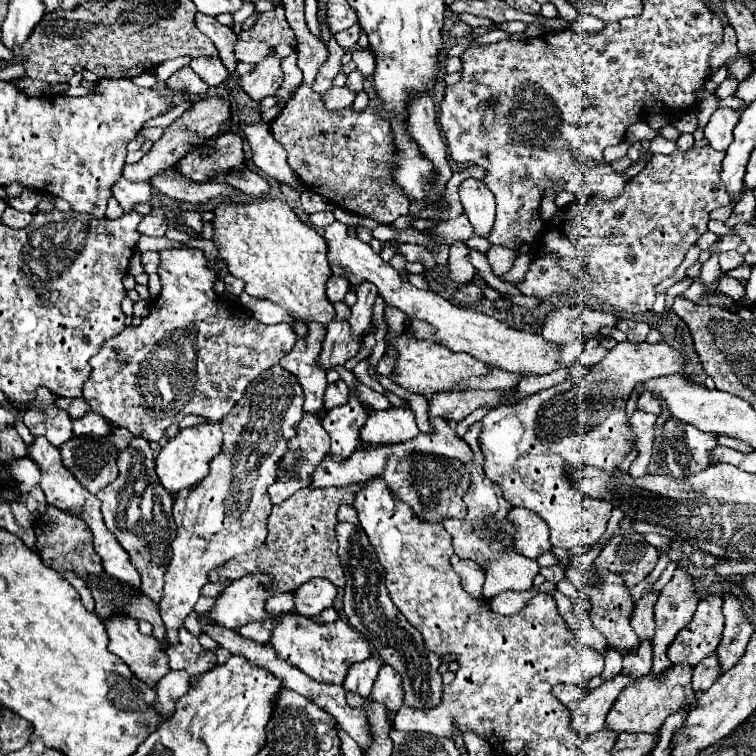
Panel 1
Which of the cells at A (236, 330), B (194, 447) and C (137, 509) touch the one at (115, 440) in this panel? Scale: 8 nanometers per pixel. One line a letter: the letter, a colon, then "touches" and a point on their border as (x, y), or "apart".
A: touches (124, 430)
B: apart
C: touches (116, 467)

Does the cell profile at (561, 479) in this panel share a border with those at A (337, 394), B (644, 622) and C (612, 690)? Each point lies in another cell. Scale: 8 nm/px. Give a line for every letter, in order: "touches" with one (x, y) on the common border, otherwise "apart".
A: apart
B: apart
C: apart

